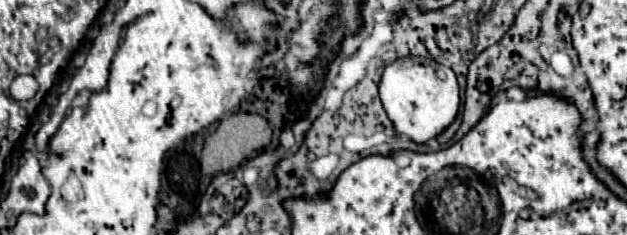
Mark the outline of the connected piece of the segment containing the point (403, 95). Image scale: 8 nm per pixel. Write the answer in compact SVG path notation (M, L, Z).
M408 56L384 67L380 100L396 134L404 134L416 144L428 144L454 122L460 108L460 86L448 66L432 58Z

